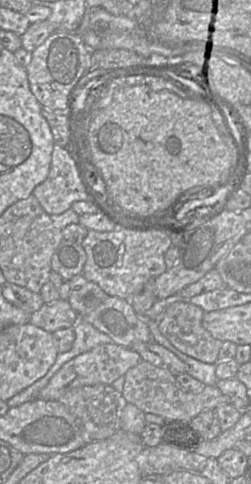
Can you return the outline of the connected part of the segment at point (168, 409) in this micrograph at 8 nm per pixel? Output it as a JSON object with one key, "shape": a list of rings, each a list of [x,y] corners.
{"shape":[[[141,360],[125,374],[122,395],[128,404],[136,406],[145,414],[151,413],[164,418],[166,421],[182,423],[190,423],[202,411],[214,411],[219,405],[230,403],[229,398],[216,385],[204,386],[199,393],[186,392],[171,372],[144,360]]]}

